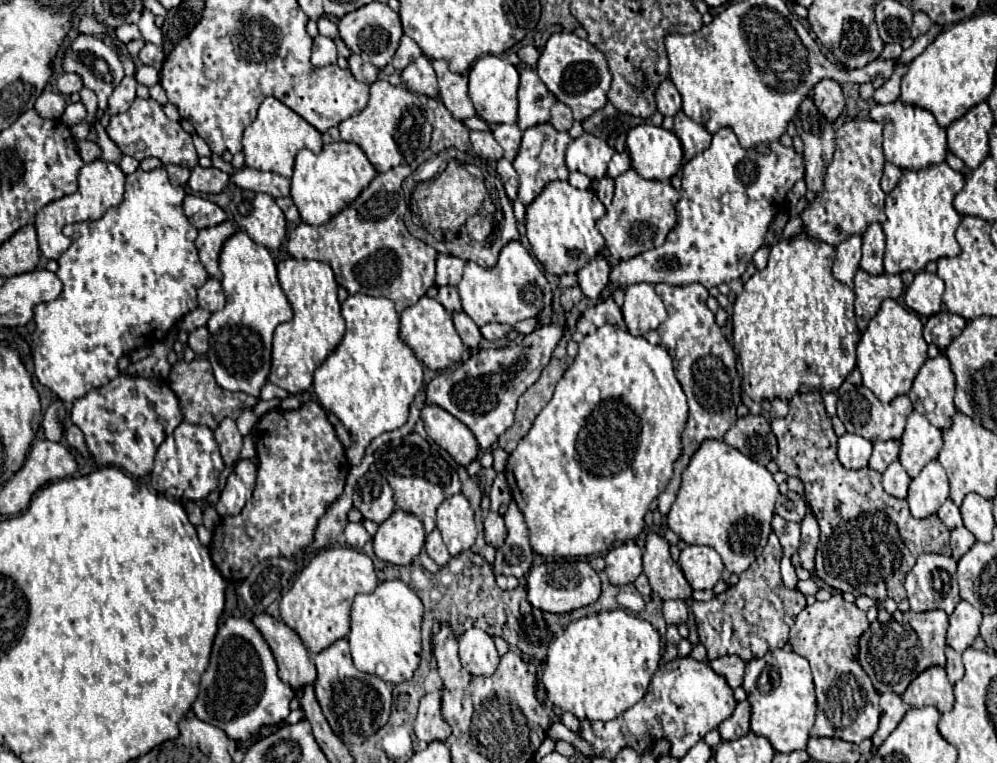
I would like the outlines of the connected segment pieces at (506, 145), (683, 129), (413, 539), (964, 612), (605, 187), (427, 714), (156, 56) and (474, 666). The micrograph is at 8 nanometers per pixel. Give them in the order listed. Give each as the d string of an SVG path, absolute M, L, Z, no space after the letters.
M495 125L493 135L495 135L497 143L501 143L501 147L505 149L505 159L513 161L519 151L519 145L521 145L523 131L517 125Z
M683 111L675 115L675 127L673 133L679 137L683 147L683 161L687 163L701 151L705 151L711 143L711 133L707 133L699 123L691 121Z
M395 509L373 535L373 549L381 561L409 565L425 545L423 523L409 511Z
M961 601L955 611L949 615L949 629L947 629L947 645L951 645L957 653L963 653L975 637L979 635L981 625L981 611L967 601Z
M607 175L599 181L593 181L593 191L605 207L609 206L613 198L613 179Z
M441 691L427 693L421 699L419 715L415 719L415 735L425 743L445 741L451 735L451 727L441 715Z
M145 43L143 49L139 51L139 59L141 59L143 65L151 65L151 67L159 69L159 67L163 65L163 59L165 59L165 57L163 57L161 47L157 47L157 45L153 45L153 43Z
M477 627L459 637L459 657L471 675L493 675L499 665L493 637Z

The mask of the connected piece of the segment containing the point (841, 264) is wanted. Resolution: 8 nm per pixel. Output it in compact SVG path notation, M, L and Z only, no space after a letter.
M853 235L847 241L839 243L835 247L837 259L833 263L833 277L849 287L853 287L853 277L855 271L860 268L862 255L862 236Z

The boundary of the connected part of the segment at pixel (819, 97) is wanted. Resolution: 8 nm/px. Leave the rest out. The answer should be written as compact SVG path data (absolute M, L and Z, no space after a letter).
M823 79L815 85L813 101L815 101L815 107L821 111L821 115L825 119L829 119L829 123L833 123L845 107L845 97L843 97L841 85L831 79Z

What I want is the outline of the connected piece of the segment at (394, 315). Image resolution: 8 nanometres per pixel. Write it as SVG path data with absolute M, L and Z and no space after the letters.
M349 295L341 303L347 331L333 353L315 369L313 389L323 409L339 417L355 445L347 449L351 465L359 465L365 447L385 431L399 429L409 415L409 405L423 387L423 365L399 335L399 313L387 297Z

